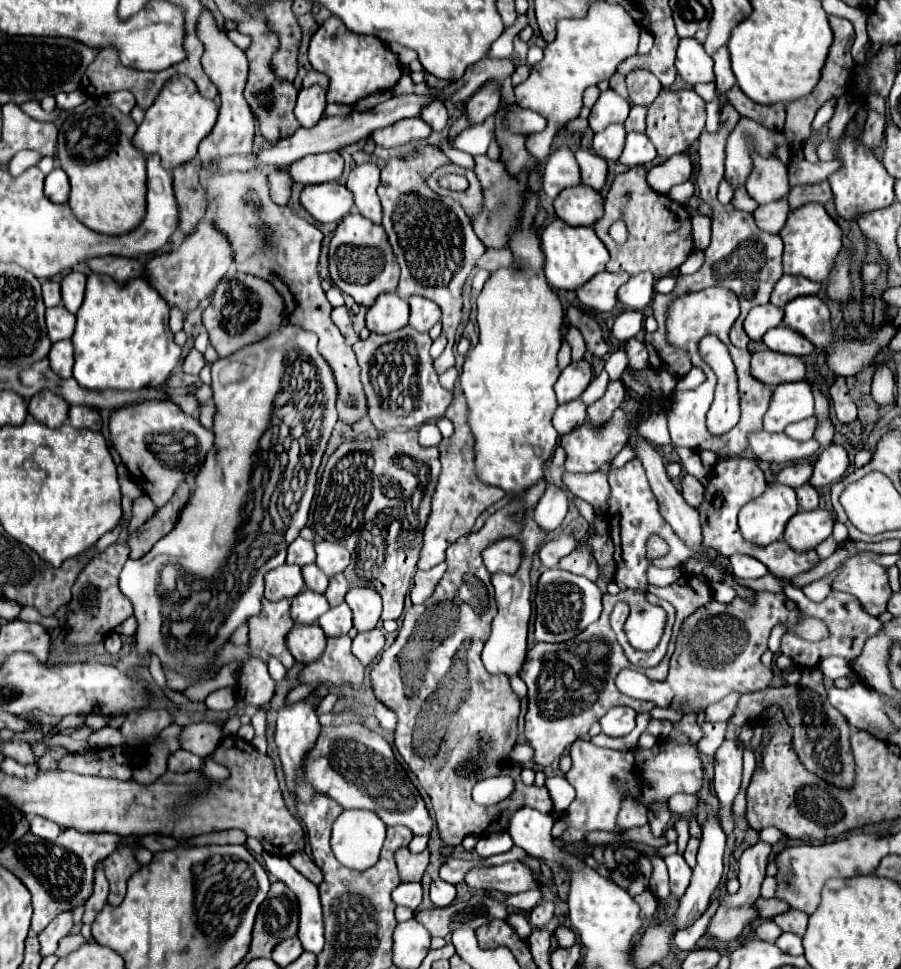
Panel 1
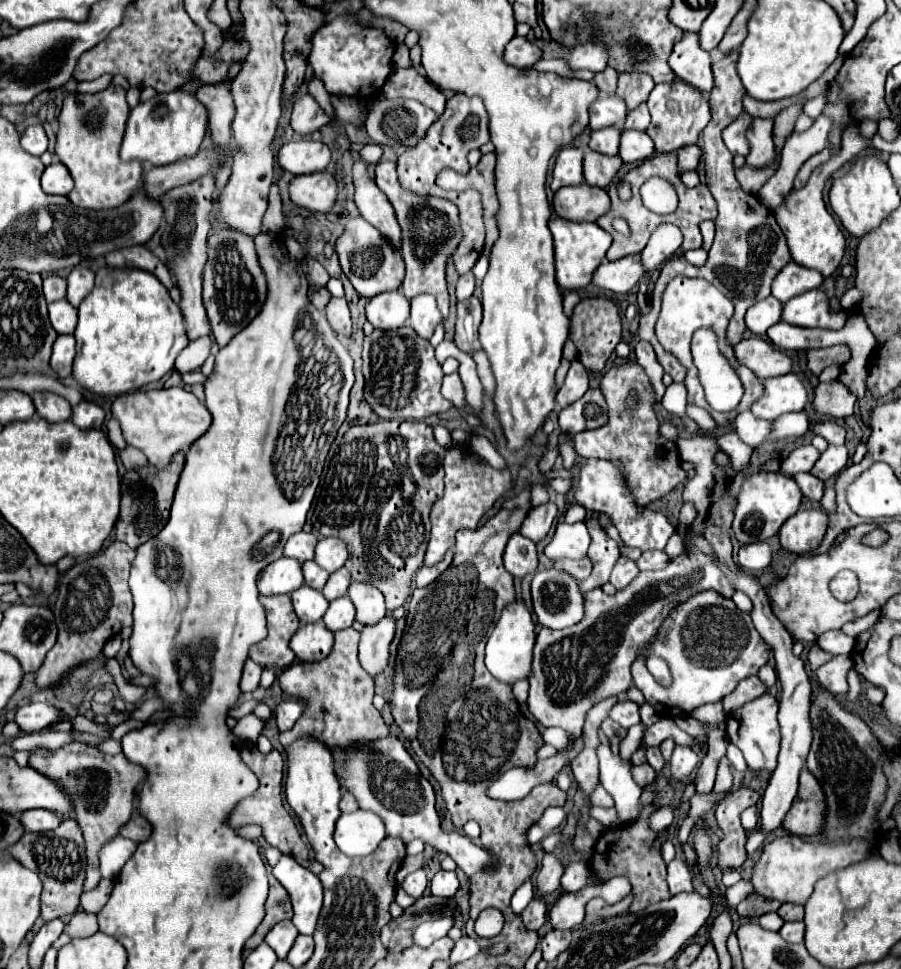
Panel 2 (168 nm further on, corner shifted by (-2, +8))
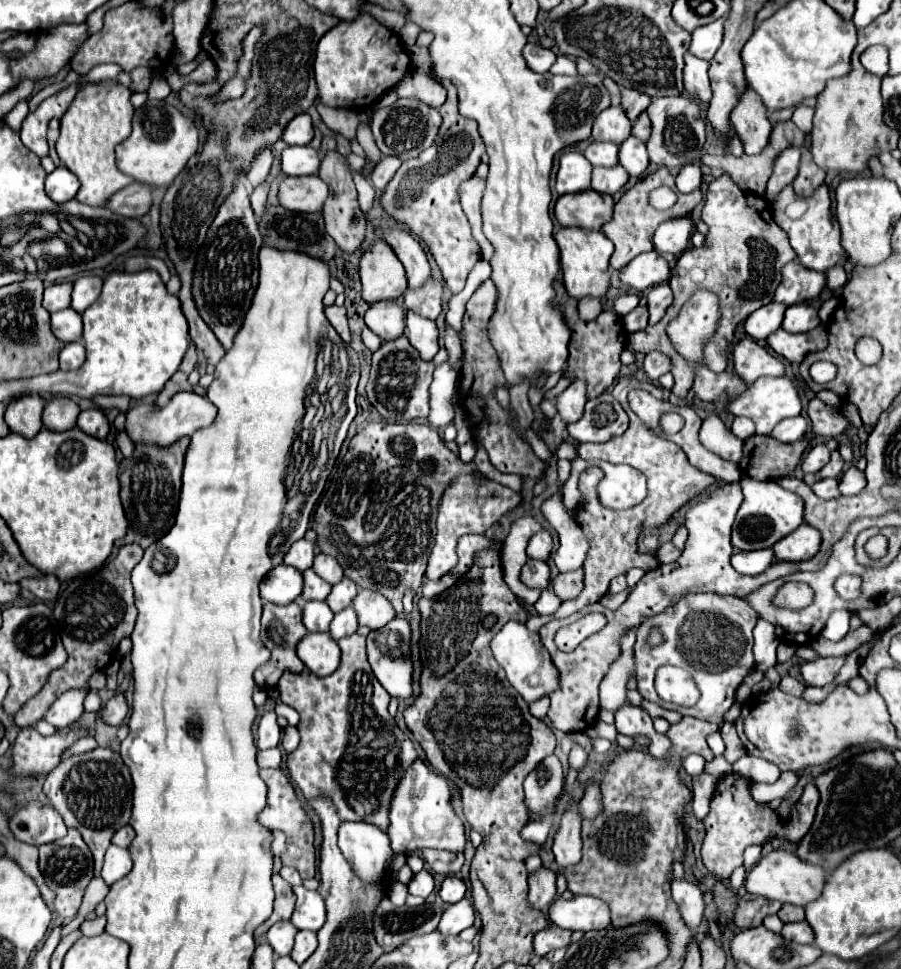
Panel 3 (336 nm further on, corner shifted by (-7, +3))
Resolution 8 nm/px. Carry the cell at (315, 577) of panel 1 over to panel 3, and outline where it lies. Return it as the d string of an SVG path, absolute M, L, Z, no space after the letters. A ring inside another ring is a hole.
M314 569L304 571L304 591L302 591L304 601L324 601L328 597L330 589L332 589L332 585L326 583L324 579L320 579L320 575L316 575Z

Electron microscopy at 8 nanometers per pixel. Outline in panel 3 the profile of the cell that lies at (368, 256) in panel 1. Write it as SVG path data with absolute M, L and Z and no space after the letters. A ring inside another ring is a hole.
M378 239L360 257L358 275L362 283L362 299L376 303L384 299L398 299L406 291L404 265L392 247Z

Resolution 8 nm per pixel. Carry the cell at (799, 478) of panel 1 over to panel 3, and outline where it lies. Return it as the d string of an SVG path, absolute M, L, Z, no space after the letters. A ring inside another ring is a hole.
M820 443L820 445L814 445L812 449L810 449L810 453L802 459L802 471L804 473L816 473L816 471L820 471L826 463L830 461L830 451L826 449L826 445L824 443Z

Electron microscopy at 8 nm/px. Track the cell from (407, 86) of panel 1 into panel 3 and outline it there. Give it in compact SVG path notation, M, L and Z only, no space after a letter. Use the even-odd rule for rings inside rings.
M408 73L394 87L394 91L398 93L398 97L416 97L436 109L442 107L446 101L444 87L436 79L432 79L428 75L418 75L418 73Z

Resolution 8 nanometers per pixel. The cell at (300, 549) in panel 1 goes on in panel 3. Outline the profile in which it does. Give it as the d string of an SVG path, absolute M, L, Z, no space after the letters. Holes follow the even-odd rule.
M308 539L296 541L296 543L290 547L290 551L286 553L284 563L296 567L298 571L310 569L312 563L314 563L314 547L316 547L316 545L314 545L312 541L308 541Z

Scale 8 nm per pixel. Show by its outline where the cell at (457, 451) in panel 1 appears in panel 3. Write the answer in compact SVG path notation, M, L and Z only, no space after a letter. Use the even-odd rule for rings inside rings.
M462 475L458 477L452 485L446 487L442 499L440 499L440 507L438 507L438 533L436 533L436 543L434 549L430 553L428 559L428 569L426 569L426 577L428 579L440 579L442 575L446 575L458 561L456 557L456 543L462 535L468 533L484 533L488 527L492 527L506 511L514 509L518 503L522 501L522 495L502 487L494 481L488 479L480 479L476 481L472 475Z

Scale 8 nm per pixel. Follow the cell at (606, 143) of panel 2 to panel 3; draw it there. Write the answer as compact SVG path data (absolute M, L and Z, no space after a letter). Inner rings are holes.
M592 141L586 147L586 157L592 165L600 165L600 167L614 167L618 165L618 145L616 143L608 143L608 141Z

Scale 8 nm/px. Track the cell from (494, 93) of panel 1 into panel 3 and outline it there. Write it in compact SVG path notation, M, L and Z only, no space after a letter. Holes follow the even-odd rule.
M442 81L442 85L448 91L448 99L444 107L438 109L444 121L436 143L422 151L416 159L402 161L402 167L396 171L396 175L384 189L382 207L398 223L408 225L412 233L426 241L436 263L440 265L446 285L452 293L460 293L464 289L468 273L482 259L482 255L480 245L476 243L476 239L472 239L468 217L460 207L458 185L476 173L486 147L478 133L478 123L458 113L458 95L452 83Z

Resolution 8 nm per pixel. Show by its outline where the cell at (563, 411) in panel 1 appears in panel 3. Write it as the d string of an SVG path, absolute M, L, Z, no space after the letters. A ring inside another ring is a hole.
M604 391L596 399L590 399L586 403L584 415L568 425L570 437L576 441L594 441L604 443L618 435L622 435L628 429L628 415L620 407L620 403L610 395L610 391Z

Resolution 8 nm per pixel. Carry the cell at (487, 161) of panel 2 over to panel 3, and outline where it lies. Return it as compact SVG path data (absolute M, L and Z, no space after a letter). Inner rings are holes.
M474 175L472 179L464 181L460 185L460 203L462 209L466 213L466 217L470 219L472 225L472 235L476 237L476 241L482 247L482 257L484 261L490 261L494 255L494 247L492 243L484 237L482 233L482 211L480 211L480 203L482 203L482 195L484 195L484 187L486 187L486 179L480 179L478 175Z

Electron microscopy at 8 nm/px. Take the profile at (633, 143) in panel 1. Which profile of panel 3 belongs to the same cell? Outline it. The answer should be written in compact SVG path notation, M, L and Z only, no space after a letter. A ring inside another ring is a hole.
M628 137L622 145L620 145L620 165L632 175L632 177L640 177L646 167L648 167L648 151L646 145L636 139L636 137Z

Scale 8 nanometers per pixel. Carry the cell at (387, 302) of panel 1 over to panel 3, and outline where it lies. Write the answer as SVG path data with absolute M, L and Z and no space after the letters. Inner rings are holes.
M378 301L366 313L366 325L384 341L396 339L406 329L406 309L398 301Z

